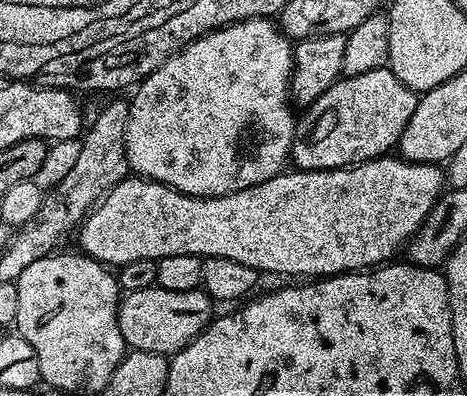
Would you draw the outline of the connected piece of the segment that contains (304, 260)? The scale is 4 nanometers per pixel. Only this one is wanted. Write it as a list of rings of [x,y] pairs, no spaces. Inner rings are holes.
[[[390,155],[381,156],[379,159],[371,161],[361,161],[358,165],[353,165],[347,169],[306,169],[303,171],[281,171],[276,176],[266,179],[262,183],[258,183],[254,187],[246,187],[237,193],[230,195],[222,195],[221,197],[185,197],[179,193],[177,189],[171,189],[168,197],[138,197],[134,199],[134,203],[130,203],[130,199],[112,199],[114,190],[108,191],[103,200],[108,202],[105,205],[100,201],[104,209],[97,204],[95,209],[99,213],[108,213],[108,257],[111,257],[109,266],[119,267],[126,263],[134,263],[138,259],[150,259],[151,261],[159,261],[166,255],[194,255],[195,257],[222,258],[234,260],[238,263],[245,264],[246,267],[259,270],[261,274],[266,273],[316,273],[312,275],[339,275],[349,271],[362,271],[367,267],[377,266],[379,263],[385,262],[396,247],[400,246],[412,236],[422,221],[426,219],[426,215],[431,211],[433,205],[436,204],[441,192],[442,173],[435,164],[413,164],[403,159],[395,159]]]

